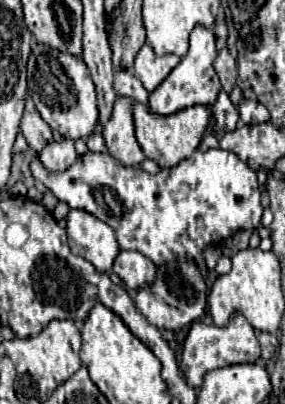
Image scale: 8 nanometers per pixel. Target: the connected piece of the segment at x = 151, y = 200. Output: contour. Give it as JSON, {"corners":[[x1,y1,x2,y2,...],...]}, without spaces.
{"corners":[[196,149,192,157,180,161,176,167,162,169,158,175,150,175,142,169,128,169,120,165,110,153,94,151,86,151,84,155,80,155,62,173,48,171,38,157,30,163,30,169,32,177,44,187,48,187,58,197,58,201,68,203,72,209,84,209,96,215,100,221,108,223,114,229,120,249,138,251,144,257,148,257,154,265,166,263,168,259,196,259,196,263,202,265,202,251,208,245,220,245,242,229,258,229,262,219,256,171,224,149]]}

